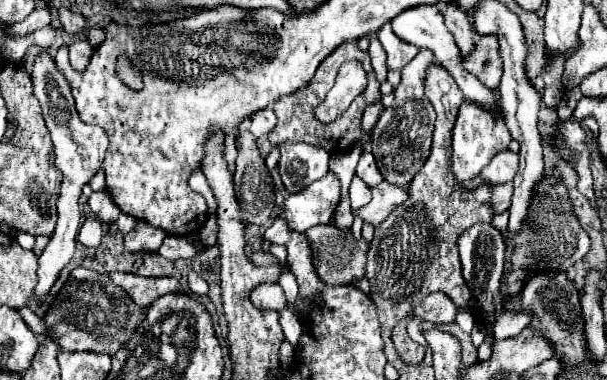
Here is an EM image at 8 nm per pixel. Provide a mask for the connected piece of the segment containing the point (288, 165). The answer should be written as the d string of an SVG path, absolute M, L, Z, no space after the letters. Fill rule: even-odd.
M283 142L277 148L281 152L279 174L289 194L301 192L311 182L321 180L327 174L327 162L331 156L327 150L293 142Z

